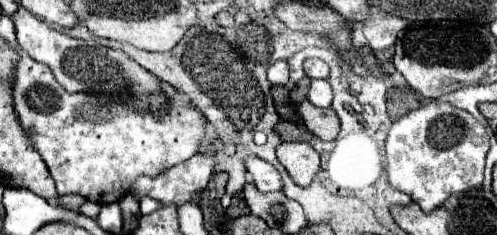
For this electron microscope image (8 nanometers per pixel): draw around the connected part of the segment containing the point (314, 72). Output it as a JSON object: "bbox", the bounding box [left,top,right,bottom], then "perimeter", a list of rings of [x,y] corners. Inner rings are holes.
{"bbox":[304,60,330,80],"perimeter":[[[306,60],[304,62],[304,72],[312,80],[316,80],[316,78],[326,80],[330,76],[330,68],[328,68],[328,64],[324,60]]]}

